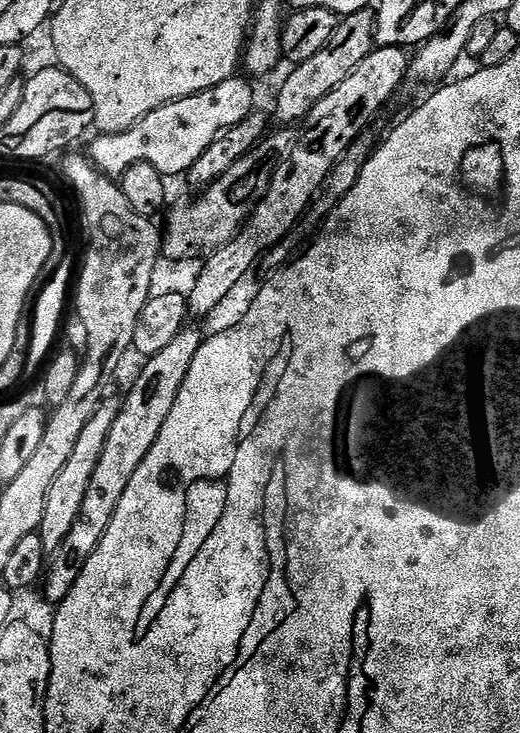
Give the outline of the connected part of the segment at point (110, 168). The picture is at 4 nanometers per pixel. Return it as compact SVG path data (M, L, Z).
M234 75L210 90L202 90L193 96L170 102L166 106L146 114L146 118L142 118L134 127L128 128L124 132L97 135L97 140L92 144L92 152L90 151L92 163L100 171L113 178L123 176L126 170L130 170L130 166L147 160L150 162L150 166L157 168L166 178L173 178L172 176L178 175L179 172L180 175L187 173L188 168L194 166L194 162L198 162L198 158L202 158L206 146L213 144L221 134L230 131L234 126L238 126L238 122L242 122L252 115L254 111L252 103L255 102L256 96L252 93L251 86L240 79L239 75Z

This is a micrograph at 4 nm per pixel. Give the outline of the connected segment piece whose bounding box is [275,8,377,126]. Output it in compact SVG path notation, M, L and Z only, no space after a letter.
M363 8L343 17L326 47L318 50L314 58L295 65L291 69L292 73L285 78L284 85L276 96L275 123L280 126L296 126L299 125L299 120L300 123L307 121L312 107L322 102L322 98L326 98L326 94L330 94L334 86L342 86L342 82L346 82L346 78L350 78L350 74L358 70L362 58L370 55L375 47L377 47L376 13L372 8Z

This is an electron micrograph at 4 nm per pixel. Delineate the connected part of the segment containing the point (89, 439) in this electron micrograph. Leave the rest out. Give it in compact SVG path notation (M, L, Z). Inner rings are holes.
M106 398L102 401L94 414L94 418L90 418L90 422L86 422L86 427L82 429L82 435L78 438L78 443L74 446L70 459L66 461L66 466L62 466L62 474L58 474L58 478L54 478L54 486L50 486L50 494L46 502L46 514L42 514L39 531L42 542L49 550L60 547L60 543L70 534L70 530L82 510L82 502L86 499L90 480L94 478L94 470L97 469L99 459L102 458L110 428L114 426L114 420L118 418L120 413L121 401L112 399Z

